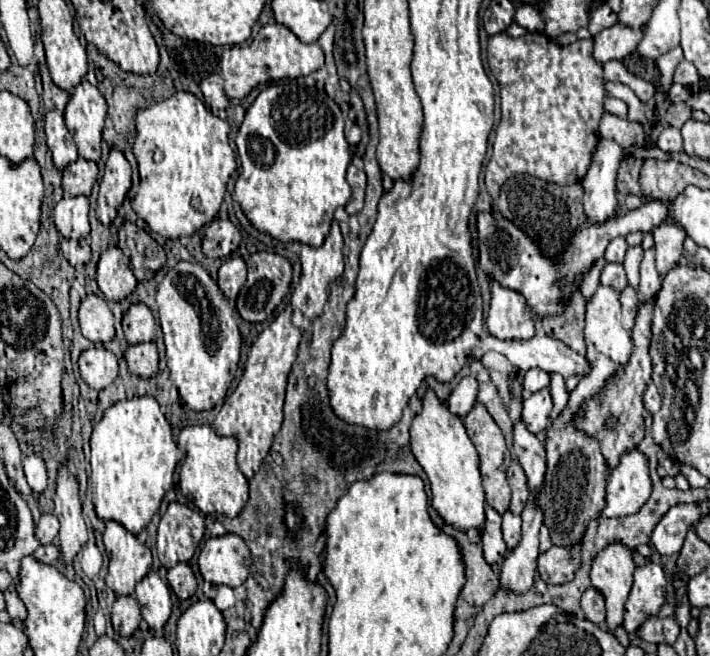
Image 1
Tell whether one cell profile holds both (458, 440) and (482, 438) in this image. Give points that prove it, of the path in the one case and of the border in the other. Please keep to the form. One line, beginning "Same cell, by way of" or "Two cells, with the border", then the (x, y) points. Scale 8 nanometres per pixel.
Two cells, with the border (463, 418), (465, 429), (480, 457), (480, 474), (486, 504)

